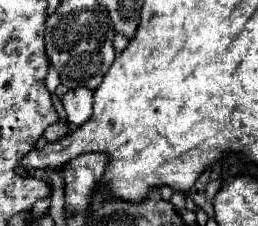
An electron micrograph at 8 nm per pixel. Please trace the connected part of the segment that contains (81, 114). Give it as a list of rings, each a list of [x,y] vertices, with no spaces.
[[[73,88],[63,96],[63,108],[67,112],[67,120],[73,126],[81,126],[93,114],[93,92],[89,88]]]

